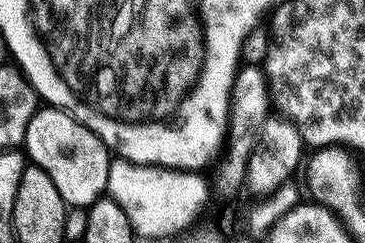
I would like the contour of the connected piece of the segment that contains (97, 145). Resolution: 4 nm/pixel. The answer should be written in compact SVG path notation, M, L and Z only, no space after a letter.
M50 105L36 110L34 117L29 121L25 155L34 166L49 173L49 181L57 185L57 193L61 193L68 208L86 209L98 199L104 198L109 183L109 169L113 162L112 152L68 111Z

